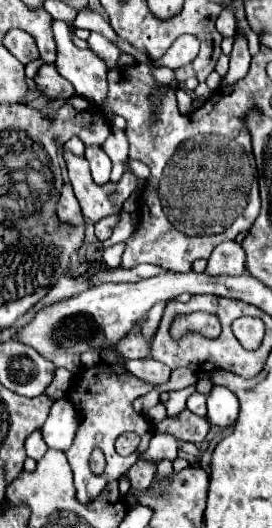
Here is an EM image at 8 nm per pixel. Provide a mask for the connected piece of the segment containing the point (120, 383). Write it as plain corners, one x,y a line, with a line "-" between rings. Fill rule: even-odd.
141,319
141,323
137,323
137,327
133,327
133,331
129,335
125,335
125,339
121,339
121,343
117,343
117,347
111,349
111,351
117,353
115,361
101,361
95,367
89,367
89,369
81,367
75,373
75,381
71,379
67,399
75,405
77,413
79,413
79,427
77,427
73,445
65,451
65,455
67,455
67,461
69,461
71,469
73,469
77,499
81,503
89,503
91,499
95,499
105,489
105,485
109,481
119,479
137,461
139,453
129,455
129,457
117,455
113,443
121,433
127,433
127,431
137,433
141,437
141,443
139,443
137,451
141,451
141,453
147,449
149,439
153,435
153,425
149,423
149,419
145,415
139,415
139,413
133,411
133,401
137,397
143,397
145,393
149,393
153,389
153,385
133,377
125,367
127,359
141,359
141,357
147,357
151,353
151,341
141,331
143,321
145,319
-
95,447
99,447
107,457
107,467
105,467
103,475
93,475
89,471
89,465
87,465
89,455
91,455
91,451

